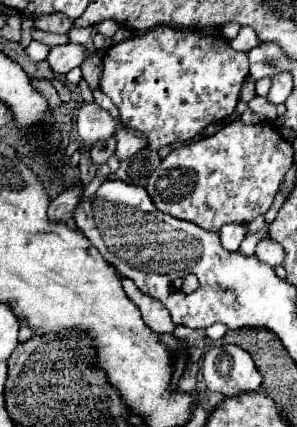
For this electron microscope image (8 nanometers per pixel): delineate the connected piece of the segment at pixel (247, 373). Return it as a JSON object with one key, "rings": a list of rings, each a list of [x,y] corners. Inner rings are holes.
{"rings":[[[236,345],[212,347],[204,355],[202,375],[208,391],[218,391],[226,397],[258,391],[262,383],[250,355]]]}

